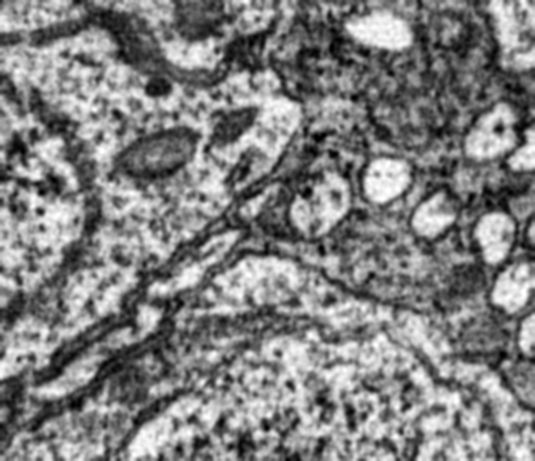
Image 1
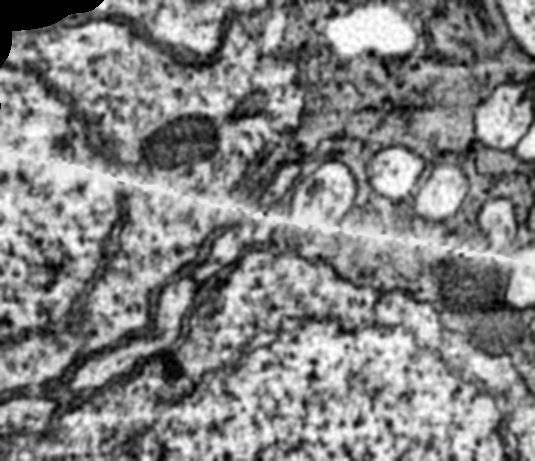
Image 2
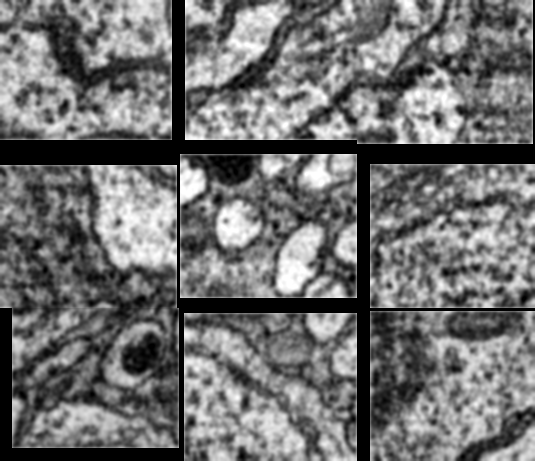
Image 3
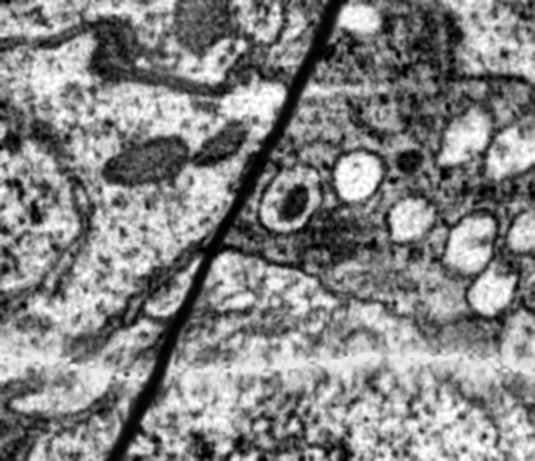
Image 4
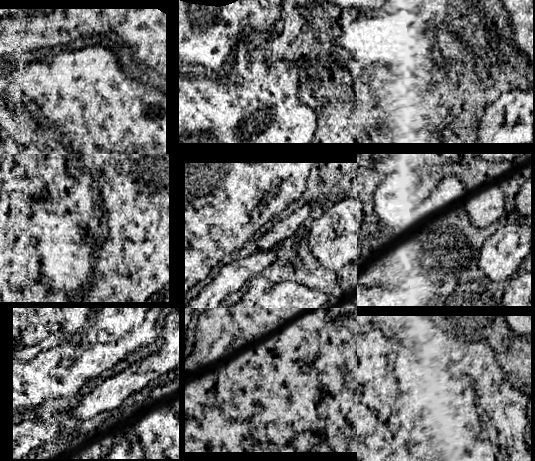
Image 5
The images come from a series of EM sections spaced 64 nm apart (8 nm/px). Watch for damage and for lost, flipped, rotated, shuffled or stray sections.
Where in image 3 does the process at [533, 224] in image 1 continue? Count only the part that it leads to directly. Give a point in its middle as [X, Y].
[351, 249]

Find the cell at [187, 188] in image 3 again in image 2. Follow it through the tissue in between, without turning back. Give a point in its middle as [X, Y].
[393, 173]

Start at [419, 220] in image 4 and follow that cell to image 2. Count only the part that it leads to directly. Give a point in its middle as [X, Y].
[442, 196]

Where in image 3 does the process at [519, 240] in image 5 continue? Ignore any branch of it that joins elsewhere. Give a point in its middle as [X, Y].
[325, 318]

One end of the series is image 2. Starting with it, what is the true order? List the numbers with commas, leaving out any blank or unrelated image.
2, 5, 1, 4, 3

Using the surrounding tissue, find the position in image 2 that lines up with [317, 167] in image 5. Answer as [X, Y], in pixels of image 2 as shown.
[295, 134]

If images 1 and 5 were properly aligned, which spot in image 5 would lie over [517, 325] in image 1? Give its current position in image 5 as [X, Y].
[499, 294]

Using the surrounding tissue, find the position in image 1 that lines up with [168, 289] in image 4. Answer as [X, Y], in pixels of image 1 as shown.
[159, 281]

